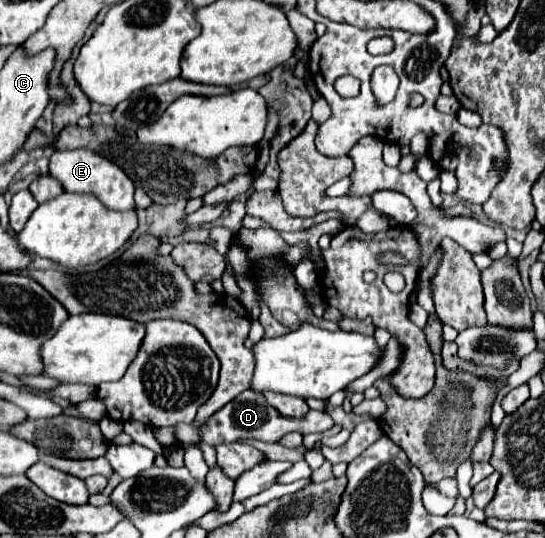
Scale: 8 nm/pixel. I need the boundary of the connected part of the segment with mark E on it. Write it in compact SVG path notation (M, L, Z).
M78 148L78 150L56 150L50 156L50 174L58 178L68 192L78 194L94 194L100 198L100 202L110 210L132 210L134 208L134 184L124 174L122 168L112 164L110 160L102 158L100 154Z

